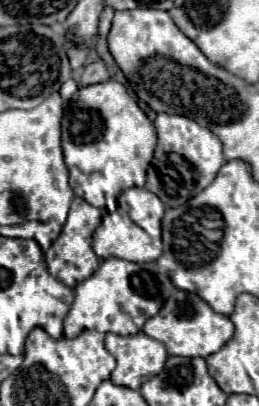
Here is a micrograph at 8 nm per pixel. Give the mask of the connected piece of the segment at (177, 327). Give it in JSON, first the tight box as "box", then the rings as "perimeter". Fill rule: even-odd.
{"box":[143,290,233,358],"perimeter":[[[175,290],[157,316],[149,318],[143,326],[143,332],[159,342],[165,344],[167,352],[173,356],[201,356],[207,358],[209,354],[215,354],[231,336],[233,336],[233,322],[213,312],[213,308],[201,300],[197,294],[189,294],[183,290]]]}

